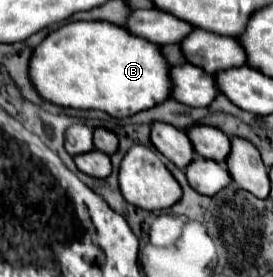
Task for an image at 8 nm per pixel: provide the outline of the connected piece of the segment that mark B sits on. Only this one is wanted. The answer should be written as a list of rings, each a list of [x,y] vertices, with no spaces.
[[[76,21],[52,31],[32,53],[28,77],[38,95],[66,109],[96,109],[126,119],[170,97],[170,67],[160,47],[106,21]]]

